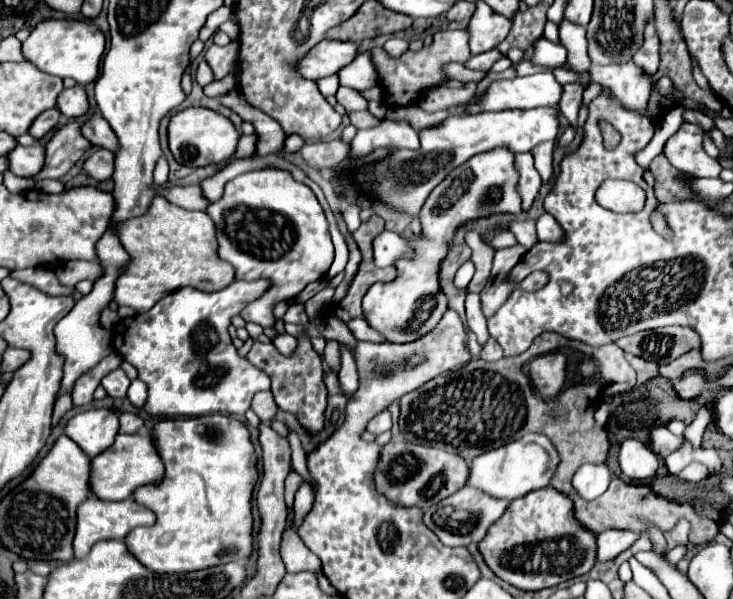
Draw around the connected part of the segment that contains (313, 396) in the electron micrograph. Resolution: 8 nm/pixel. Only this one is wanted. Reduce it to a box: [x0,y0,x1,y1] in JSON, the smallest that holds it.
[247,323,327,435]

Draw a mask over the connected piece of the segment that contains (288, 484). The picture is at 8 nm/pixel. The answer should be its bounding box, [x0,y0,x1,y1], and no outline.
[284,473,303,513]

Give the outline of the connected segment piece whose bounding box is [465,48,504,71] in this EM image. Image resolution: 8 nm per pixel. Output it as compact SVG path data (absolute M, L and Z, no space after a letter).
M491 49L487 51L487 53L481 53L481 55L475 55L475 57L471 57L467 63L465 63L465 67L471 67L471 69L479 69L479 71L489 71L493 64L503 58L504 56L497 51L497 49Z

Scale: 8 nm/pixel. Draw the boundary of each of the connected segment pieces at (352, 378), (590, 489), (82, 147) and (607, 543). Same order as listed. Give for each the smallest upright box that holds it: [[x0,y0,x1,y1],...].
[[339,345,359,395],[573,463,613,499],[35,121,91,179],[597,531,641,561]]

